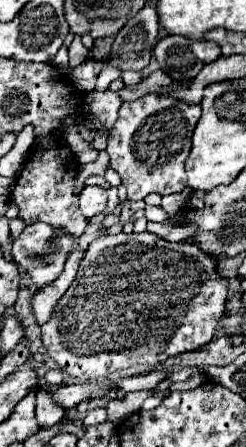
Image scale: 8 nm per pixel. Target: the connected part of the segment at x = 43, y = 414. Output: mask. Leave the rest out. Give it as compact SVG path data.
M39 386L37 388L37 422L41 428L49 428L49 426L55 426L57 422L61 422L61 418L65 416L65 408L57 406L51 398L51 394Z

